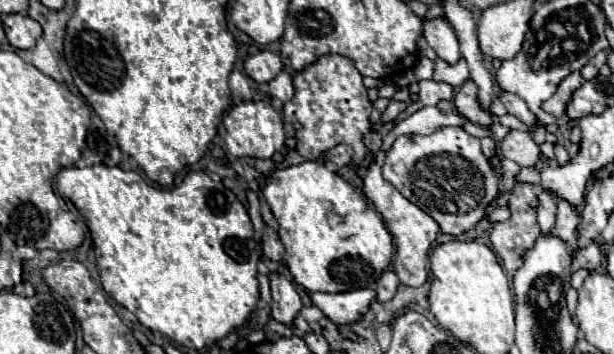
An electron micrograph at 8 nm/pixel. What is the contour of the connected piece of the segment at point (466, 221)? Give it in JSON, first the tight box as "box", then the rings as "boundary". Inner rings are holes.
{"box":[382,127,498,235],"boundary":[[[444,127],[432,135],[402,135],[394,141],[392,149],[386,153],[382,167],[384,179],[392,183],[410,203],[418,205],[428,213],[442,229],[442,233],[460,235],[476,227],[476,223],[486,215],[486,207],[498,195],[498,183],[490,161],[480,149],[480,139],[468,135],[462,127]]]}

